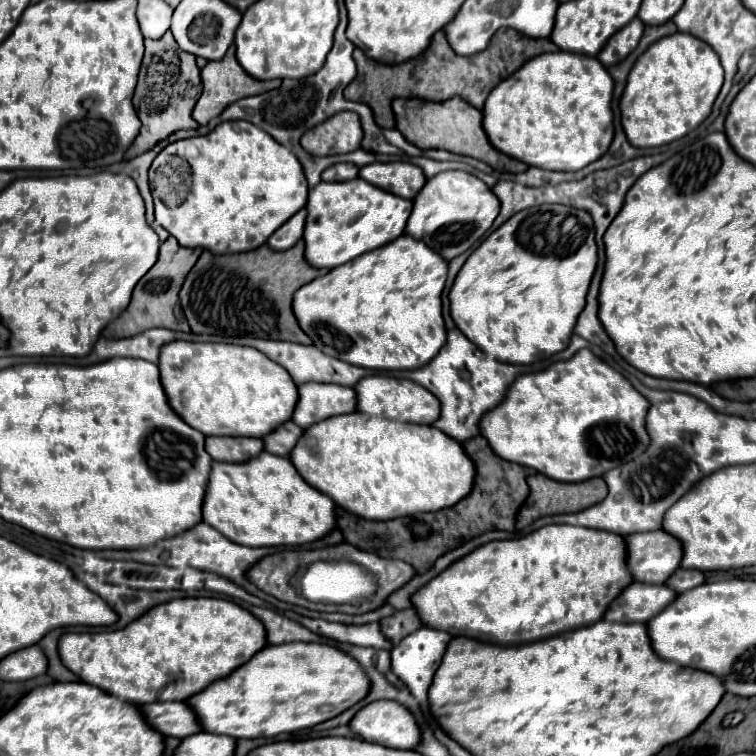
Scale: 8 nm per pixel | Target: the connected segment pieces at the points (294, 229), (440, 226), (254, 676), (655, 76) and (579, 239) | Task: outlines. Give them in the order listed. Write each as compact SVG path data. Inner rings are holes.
M301 209L299 213L295 213L285 225L281 225L267 241L267 245L275 251L285 251L289 247L293 247L301 235L303 235L303 225L305 225L305 217L307 217L307 209Z
M443 171L431 177L413 199L413 211L405 233L427 243L445 261L467 251L491 227L499 213L499 199L475 175L465 171ZM439 231L439 233L437 233Z
M287 643L265 645L231 675L213 681L185 703L195 709L203 731L235 739L275 737L327 721L367 695L369 681L357 661L331 645Z
M673 33L655 41L633 65L621 99L621 123L635 147L659 147L699 127L723 87L719 55L689 33Z
M545 203L545 205L537 205L537 207L529 207L523 209L519 213L515 213L515 217L511 217L509 221L505 221L499 229L495 229L465 261L465 265L461 267L461 271L457 273L457 279L451 287L449 293L449 313L457 325L457 329L471 341L475 343L479 349L483 349L483 353L487 353L489 357L503 361L503 363L519 363L519 365L527 365L533 363L537 359L537 355L553 355L561 349L567 347L569 337L573 333L577 315L581 313L581 309L585 307L585 295L593 277L593 271L597 267L597 245L595 245L595 229L593 229L593 221L591 215L587 211L575 209L575 207L567 207L567 205L553 205L553 203Z

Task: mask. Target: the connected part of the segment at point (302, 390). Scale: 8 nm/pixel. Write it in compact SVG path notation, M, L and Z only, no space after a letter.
M301 383L297 385L299 399L295 403L291 421L307 429L309 425L343 413L355 411L355 391L331 383Z

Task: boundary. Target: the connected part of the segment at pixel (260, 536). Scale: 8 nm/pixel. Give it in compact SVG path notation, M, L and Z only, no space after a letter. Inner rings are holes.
M263 451L251 461L235 465L211 463L203 521L219 529L229 541L247 547L303 545L321 539L335 527L335 503L307 485L289 459Z

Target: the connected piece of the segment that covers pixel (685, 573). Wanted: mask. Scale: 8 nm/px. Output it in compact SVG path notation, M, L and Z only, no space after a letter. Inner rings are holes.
M677 569L667 581L665 585L671 587L675 593L683 593L687 589L693 589L697 585L701 585L705 581L705 575L701 571L689 571L689 569Z

